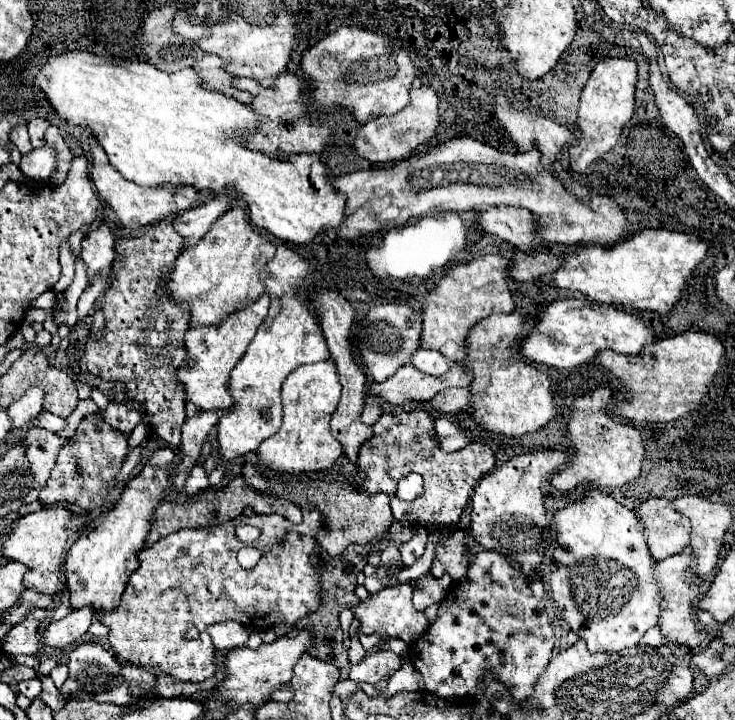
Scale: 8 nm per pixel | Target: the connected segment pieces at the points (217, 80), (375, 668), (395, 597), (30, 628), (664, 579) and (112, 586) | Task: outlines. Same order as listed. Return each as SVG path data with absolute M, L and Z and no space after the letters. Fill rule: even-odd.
M205 53L203 59L193 65L193 71L201 77L205 89L219 91L225 97L233 97L233 99L249 105L251 103L251 95L233 89L233 75L229 75L227 71L223 71L221 69L221 63L223 63L221 57L215 57L211 53Z
M393 651L369 653L361 663L349 669L349 679L357 683L369 683L375 689L383 691L387 687L389 677L403 667L403 659Z
M401 583L395 587L385 587L375 595L369 595L365 601L361 601L357 607L351 607L355 613L355 619L359 621L359 629L357 633L377 633L377 635L387 635L387 637L399 637L405 643L413 643L417 641L417 637L421 633L425 633L425 629L429 627L429 621L425 617L425 613L417 613L413 609L411 603L411 585L409 583Z
M31 609L25 619L13 625L7 635L1 639L1 649L5 655L35 655L41 645L41 623L47 617L45 609Z
M689 553L685 555L673 555L667 557L663 561L659 561L655 565L655 577L657 577L657 585L663 593L663 603L661 603L661 613L659 613L659 623L657 627L663 633L663 639L671 645L687 645L687 647L701 647L705 643L709 643L713 637L707 635L705 631L697 629L695 623L695 611L697 611L697 603L703 595L703 583L697 577L687 575L685 567L691 563L693 557L689 557Z
M157 449L143 471L127 483L115 507L105 519L87 535L81 535L65 555L65 591L69 595L71 609L91 607L95 613L113 611L121 601L121 593L129 581L129 573L137 569L137 553L143 549L145 535L149 533L149 521L165 491L165 467L173 463L171 449Z

